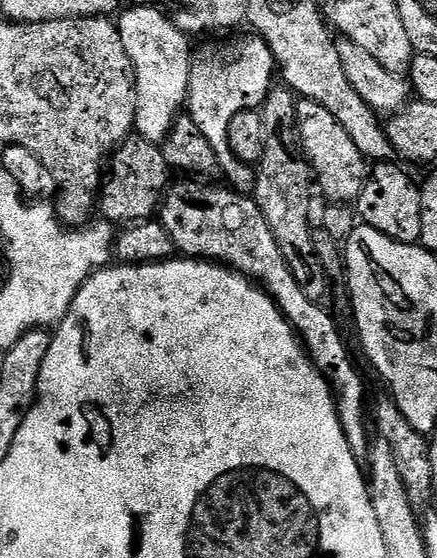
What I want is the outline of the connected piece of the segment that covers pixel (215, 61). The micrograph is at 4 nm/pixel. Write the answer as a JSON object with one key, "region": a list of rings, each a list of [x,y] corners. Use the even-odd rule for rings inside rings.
{"region":[[[257,34],[242,36],[239,40],[222,40],[219,44],[206,44],[203,48],[195,47],[190,58],[190,77],[188,78],[188,94],[186,102],[188,114],[200,126],[204,138],[208,138],[208,143],[212,145],[212,150],[216,150],[216,158],[220,158],[222,176],[227,180],[229,187],[233,188],[242,196],[253,196],[258,181],[258,173],[251,165],[245,164],[232,154],[232,146],[228,142],[228,125],[232,123],[232,118],[249,108],[261,109],[266,96],[276,80],[276,65],[272,50],[262,41],[262,37]]]}

